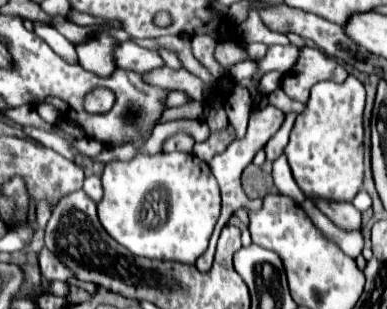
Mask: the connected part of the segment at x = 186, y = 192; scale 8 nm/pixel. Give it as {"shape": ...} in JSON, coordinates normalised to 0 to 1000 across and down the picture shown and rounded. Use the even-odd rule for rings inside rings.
{"shape":[[[411,495],[411,502],[354,502],[354,508],[349,508],[349,515],[339,515],[339,521],[318,521],[318,528],[313,528],[313,521],[297,521],[297,528],[276,528],[276,540],[271,540],[271,553],[266,553],[266,618],[271,618],[271,631],[266,631],[266,644],[261,644],[261,657],[256,657],[256,663],[251,663],[251,689],[256,689],[256,715],[261,715],[261,728],[266,728],[266,735],[271,735],[271,748],[276,748],[276,754],[282,754],[282,761],[287,761],[287,767],[292,767],[292,773],[297,773],[297,780],[302,780],[302,786],[313,786],[313,793],[318,793],[318,799],[323,799],[323,806],[333,806],[333,812],[339,812],[339,819],[344,819],[344,825],[359,825],[359,832],[380,832],[380,838],[416,838],[416,845],[463,845],[463,851],[483,851],[483,858],[499,858],[499,851],[504,851],[504,845],[509,845],[509,838],[514,838],[514,832],[519,832],[519,825],[525,825],[525,819],[530,819],[530,812],[535,812],[535,793],[540,793],[540,767],[545,767],[545,754],[550,754],[550,735],[556,735],[556,722],[561,722],[561,702],[566,702],[566,670],[571,670],[571,638],[566,638],[566,605],[561,605],[561,586],[556,586],[556,573],[550,573],[550,560],[545,560],[545,547],[540,547],[540,534],[535,534],[535,528],[530,528],[530,521],[519,521],[519,515],[514,515],[514,508],[504,508],[504,502],[494,502],[494,495],[488,495],[488,502],[483,502],[483,495]],[[406,612],[411,612],[411,618],[416,618],[416,631],[421,631],[421,638],[426,638],[426,650],[432,650],[432,670],[426,670],[426,696],[421,696],[421,683],[416,683],[416,676],[411,676],[411,683],[406,683],[406,676],[401,676],[401,696],[395,696],[395,689],[390,689],[390,683],[385,683],[385,663],[380,663],[380,644],[390,644],[390,631],[395,631],[395,625],[401,625],[401,618],[406,618]]]}

